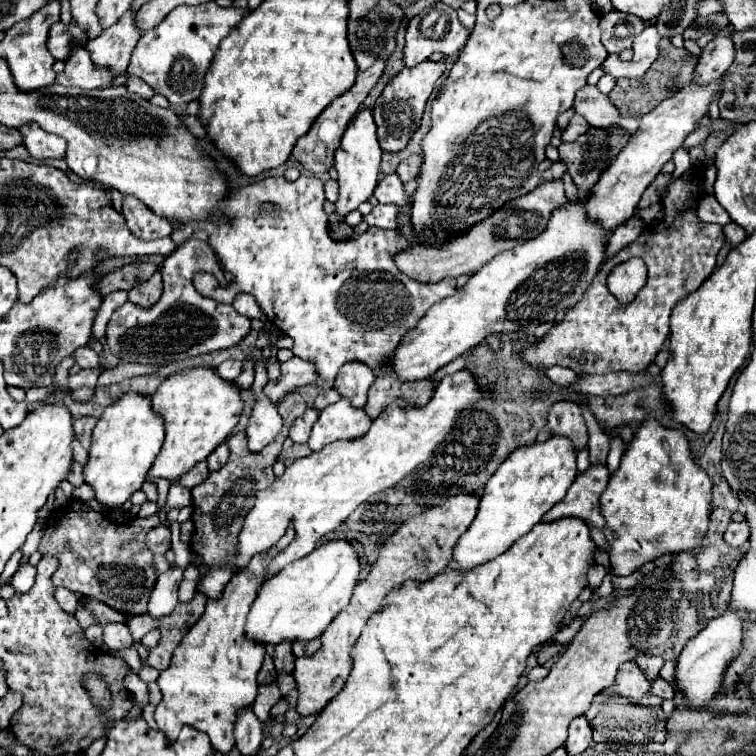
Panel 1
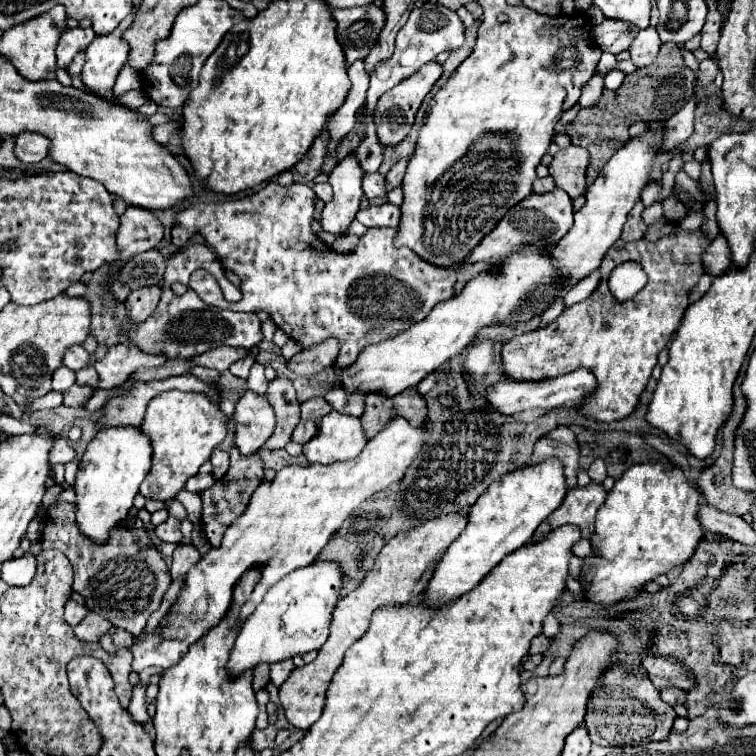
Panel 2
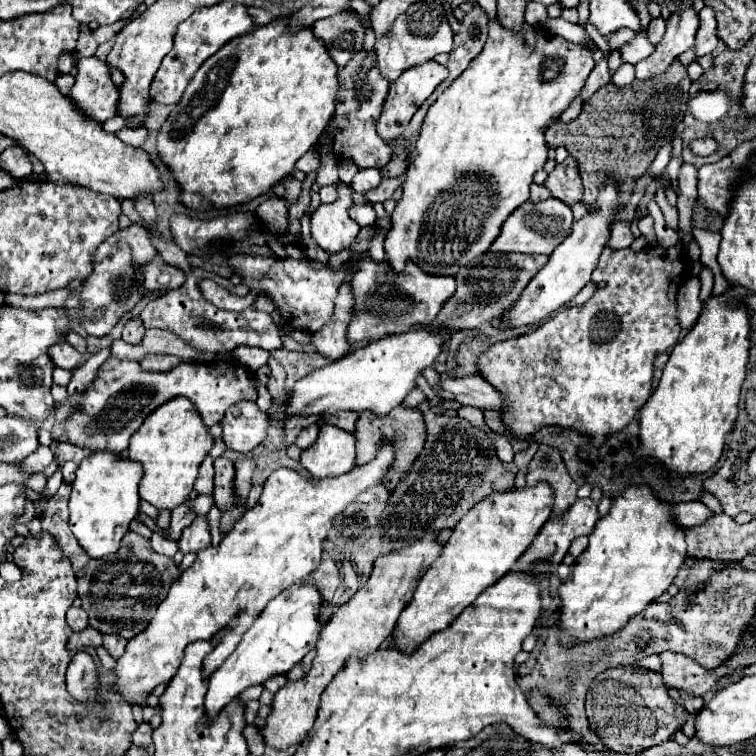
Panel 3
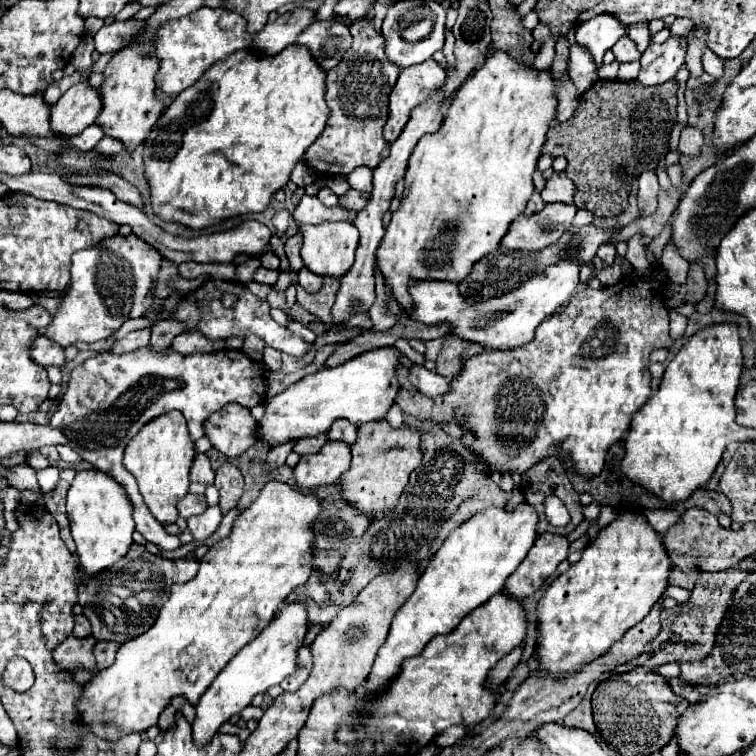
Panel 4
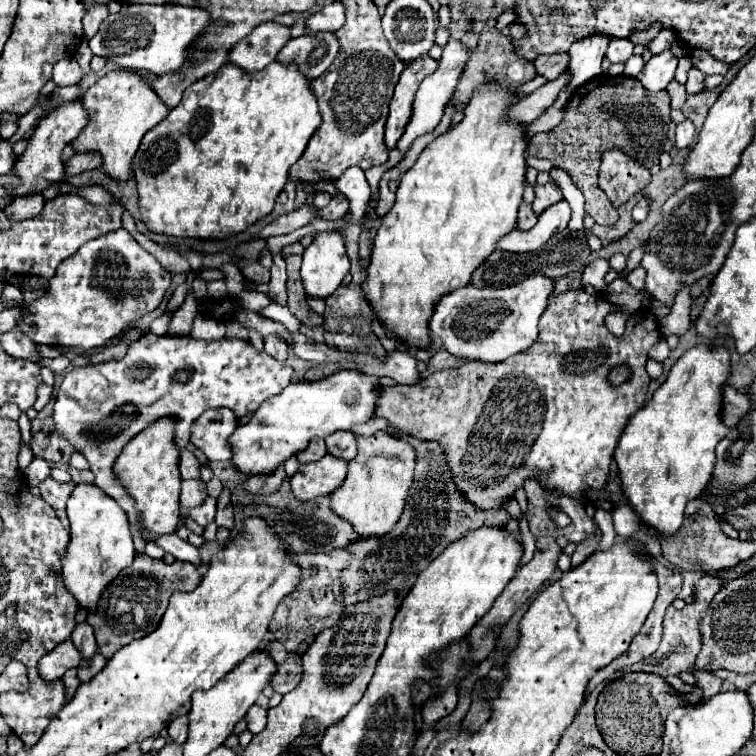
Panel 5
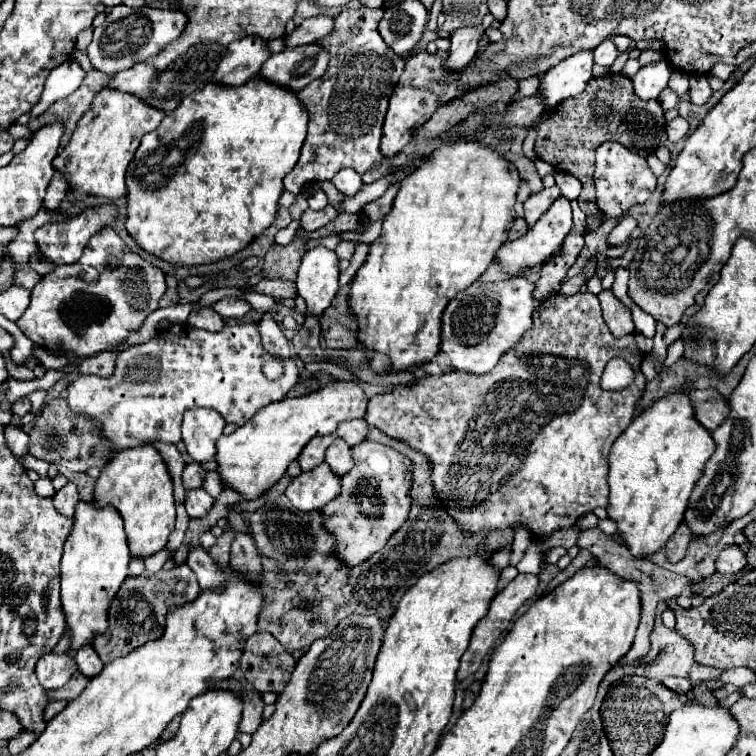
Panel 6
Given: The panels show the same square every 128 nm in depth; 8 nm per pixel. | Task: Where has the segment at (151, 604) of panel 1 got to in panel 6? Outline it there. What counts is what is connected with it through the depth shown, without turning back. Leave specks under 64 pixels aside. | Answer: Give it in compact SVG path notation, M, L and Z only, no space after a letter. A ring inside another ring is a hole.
M190 490L186 492L186 512L190 518L200 518L200 516L206 516L212 506L214 506L214 498L206 492L206 490Z

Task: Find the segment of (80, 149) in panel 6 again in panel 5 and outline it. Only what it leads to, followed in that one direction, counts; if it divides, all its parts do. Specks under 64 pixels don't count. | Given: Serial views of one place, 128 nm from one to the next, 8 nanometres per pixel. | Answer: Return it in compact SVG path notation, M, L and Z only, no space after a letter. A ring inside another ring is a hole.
M110 70L102 76L94 86L90 86L82 98L82 104L88 110L90 122L80 132L80 136L72 142L76 152L90 152L98 150L102 154L102 168L118 180L126 180L132 158L138 152L140 140L144 134L160 124L164 116L168 116L168 106L152 92L150 82L140 70Z

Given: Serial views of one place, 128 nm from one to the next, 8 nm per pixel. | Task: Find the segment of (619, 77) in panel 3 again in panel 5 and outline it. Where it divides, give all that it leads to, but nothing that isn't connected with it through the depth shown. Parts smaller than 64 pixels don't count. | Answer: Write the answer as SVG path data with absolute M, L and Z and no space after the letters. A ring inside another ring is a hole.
M632 56L626 64L624 64L624 74L626 76L638 76L638 72L642 70L642 66L644 66L644 58L642 56Z

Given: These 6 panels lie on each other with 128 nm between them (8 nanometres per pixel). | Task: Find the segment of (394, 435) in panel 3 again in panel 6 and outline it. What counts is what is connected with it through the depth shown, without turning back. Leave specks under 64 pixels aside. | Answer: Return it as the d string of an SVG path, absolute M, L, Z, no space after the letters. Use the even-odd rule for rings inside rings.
M364 440L362 444L352 446L352 458L354 458L354 468L342 476L342 492L322 508L324 526L338 540L334 554L342 558L348 566L356 566L362 560L368 560L404 524L410 512L410 484L412 484L412 462L390 446Z

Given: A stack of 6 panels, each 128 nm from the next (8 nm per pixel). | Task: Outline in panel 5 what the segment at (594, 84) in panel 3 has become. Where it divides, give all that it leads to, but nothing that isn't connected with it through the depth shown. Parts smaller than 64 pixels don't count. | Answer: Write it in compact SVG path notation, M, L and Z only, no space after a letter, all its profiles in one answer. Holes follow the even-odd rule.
M564 72L564 74L560 74L556 80L552 80L552 82L548 82L546 86L534 90L532 94L524 96L518 104L514 104L514 108L512 108L512 112L510 112L510 114L512 114L512 120L524 122L524 124L536 120L536 118L554 102L554 98L558 96L558 92L560 92L566 84L570 84L570 78L572 78L570 72Z

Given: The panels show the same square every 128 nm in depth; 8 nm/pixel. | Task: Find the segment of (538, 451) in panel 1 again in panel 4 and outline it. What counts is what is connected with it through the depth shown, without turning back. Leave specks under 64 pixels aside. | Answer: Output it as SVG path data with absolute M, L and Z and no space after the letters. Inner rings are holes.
M528 502L518 504L514 510L492 506L484 512L476 512L476 516L460 524L460 528L448 536L448 540L428 562L414 594L396 612L388 640L380 648L368 676L366 692L380 692L384 684L398 674L402 660L418 656L436 634L452 632L468 612L500 592L506 578L518 568L532 548L538 536L536 526L538 512Z

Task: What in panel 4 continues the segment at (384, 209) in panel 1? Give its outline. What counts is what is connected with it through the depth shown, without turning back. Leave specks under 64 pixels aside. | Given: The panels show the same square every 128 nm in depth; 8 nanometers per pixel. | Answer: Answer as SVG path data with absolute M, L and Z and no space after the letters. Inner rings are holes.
M304 194L300 204L296 206L296 222L300 224L320 224L322 220L356 220L358 212L352 212L344 206L324 208L316 196Z

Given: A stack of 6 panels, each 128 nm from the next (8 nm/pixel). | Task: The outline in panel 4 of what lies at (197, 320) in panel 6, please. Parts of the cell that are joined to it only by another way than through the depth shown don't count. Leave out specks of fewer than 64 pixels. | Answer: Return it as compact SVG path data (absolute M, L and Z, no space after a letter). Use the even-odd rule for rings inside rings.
M182 332L172 340L174 352L182 352L184 356L196 354L196 352L220 352L226 348L224 342L212 342L200 332Z

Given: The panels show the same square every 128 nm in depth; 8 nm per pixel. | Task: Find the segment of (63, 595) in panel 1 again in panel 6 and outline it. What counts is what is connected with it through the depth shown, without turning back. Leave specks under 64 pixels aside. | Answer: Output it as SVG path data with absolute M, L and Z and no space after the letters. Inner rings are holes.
M86 644L84 648L80 648L74 658L76 658L76 664L78 664L80 672L86 674L86 676L96 676L100 672L100 668L104 668L104 664L98 658L98 654L96 654L92 644Z

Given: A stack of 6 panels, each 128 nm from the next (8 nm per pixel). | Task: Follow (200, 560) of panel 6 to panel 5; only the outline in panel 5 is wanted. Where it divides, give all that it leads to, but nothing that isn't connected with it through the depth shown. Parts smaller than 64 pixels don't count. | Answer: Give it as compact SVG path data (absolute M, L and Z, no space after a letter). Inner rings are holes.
M168 534L168 536L160 536L160 540L152 540L156 546L160 546L164 552L170 552L174 558L178 560L186 560L192 564L200 564L200 554L196 550L196 546L192 546L190 542L178 538L176 534Z

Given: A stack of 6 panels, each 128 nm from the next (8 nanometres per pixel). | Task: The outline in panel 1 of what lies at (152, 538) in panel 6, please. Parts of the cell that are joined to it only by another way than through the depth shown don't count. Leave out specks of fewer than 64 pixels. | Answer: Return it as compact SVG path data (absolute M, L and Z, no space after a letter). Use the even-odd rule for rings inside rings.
M196 366L164 378L152 396L152 406L164 416L166 438L154 466L148 472L148 480L168 478L170 482L176 482L184 472L188 472L196 462L206 460L206 456L226 440L240 420L244 400L236 382L220 378L214 366Z

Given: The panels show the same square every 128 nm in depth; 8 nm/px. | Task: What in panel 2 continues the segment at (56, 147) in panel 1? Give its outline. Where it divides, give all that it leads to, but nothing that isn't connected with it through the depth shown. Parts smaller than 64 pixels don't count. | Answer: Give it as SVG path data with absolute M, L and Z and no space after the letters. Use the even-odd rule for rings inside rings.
M22 132L16 136L14 152L22 162L40 162L48 158L48 138L38 132Z

